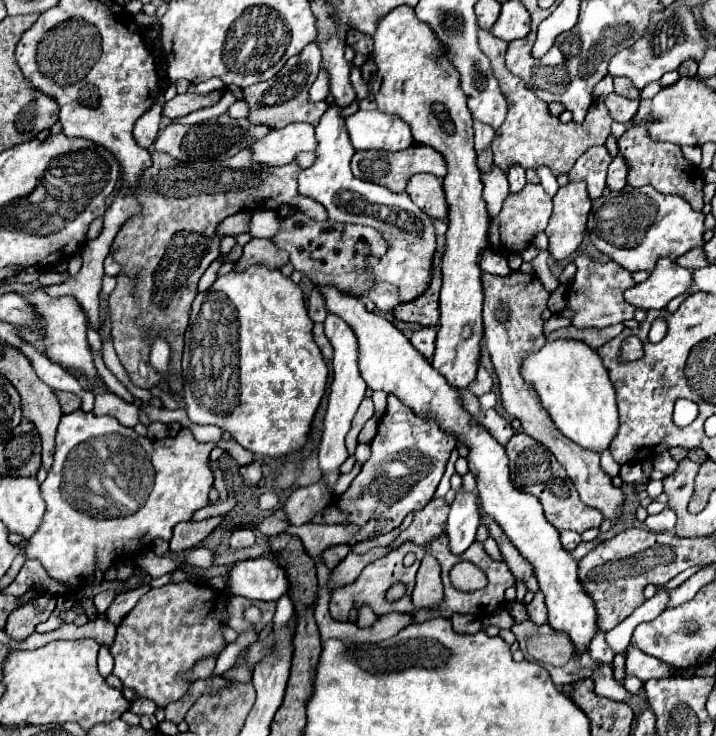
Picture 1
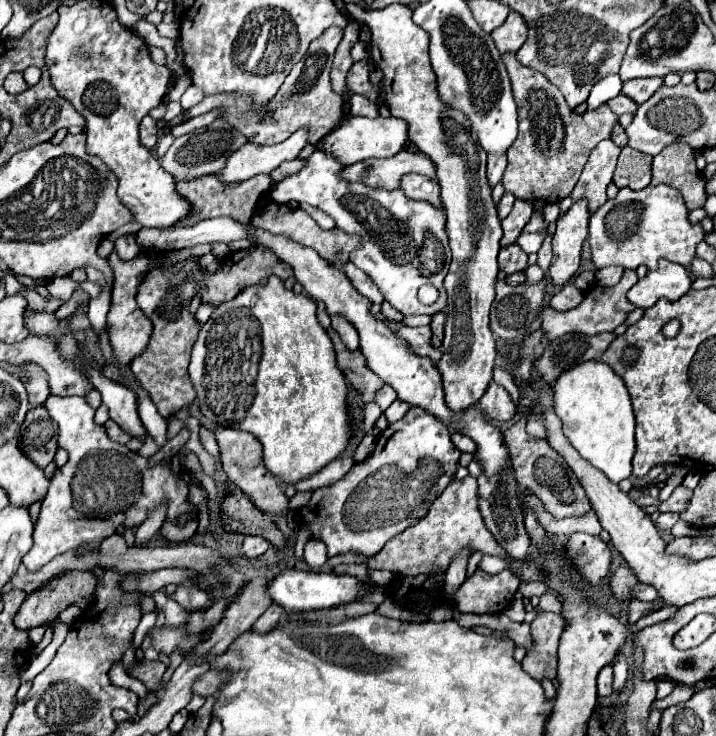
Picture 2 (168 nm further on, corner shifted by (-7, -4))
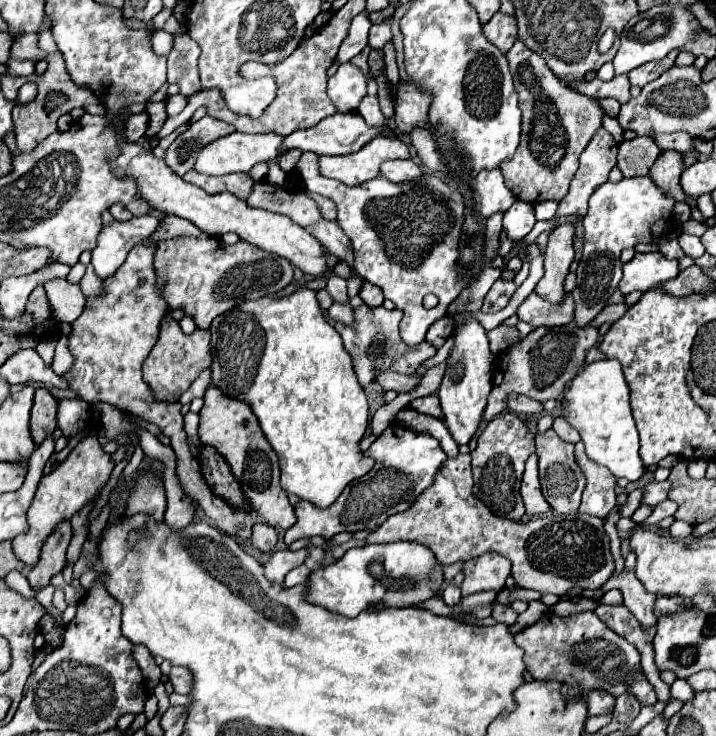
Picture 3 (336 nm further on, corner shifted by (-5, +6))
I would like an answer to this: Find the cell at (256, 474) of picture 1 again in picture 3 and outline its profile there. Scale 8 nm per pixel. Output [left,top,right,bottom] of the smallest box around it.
[198,384,296,530]

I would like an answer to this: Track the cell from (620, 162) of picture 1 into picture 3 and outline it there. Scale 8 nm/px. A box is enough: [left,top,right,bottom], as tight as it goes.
[618,136,660,178]

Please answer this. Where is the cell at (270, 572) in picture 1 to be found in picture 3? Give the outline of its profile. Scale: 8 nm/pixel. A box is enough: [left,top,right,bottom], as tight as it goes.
[310,542,444,616]

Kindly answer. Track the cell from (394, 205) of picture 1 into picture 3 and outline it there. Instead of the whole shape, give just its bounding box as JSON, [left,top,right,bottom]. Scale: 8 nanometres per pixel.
[296,152,468,346]

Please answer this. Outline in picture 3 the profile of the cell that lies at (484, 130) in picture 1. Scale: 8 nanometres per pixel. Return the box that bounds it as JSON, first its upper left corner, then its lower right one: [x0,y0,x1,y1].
[474,170,516,218]

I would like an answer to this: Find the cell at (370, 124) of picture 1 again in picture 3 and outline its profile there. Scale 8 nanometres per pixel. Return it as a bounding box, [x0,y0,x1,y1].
[280,114,384,156]

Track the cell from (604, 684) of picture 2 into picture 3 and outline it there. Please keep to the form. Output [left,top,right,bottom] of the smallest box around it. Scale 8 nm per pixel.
[586,690,616,716]

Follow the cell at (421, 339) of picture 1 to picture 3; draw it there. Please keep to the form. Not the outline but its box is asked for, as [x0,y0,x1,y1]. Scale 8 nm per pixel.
[324,304,436,386]

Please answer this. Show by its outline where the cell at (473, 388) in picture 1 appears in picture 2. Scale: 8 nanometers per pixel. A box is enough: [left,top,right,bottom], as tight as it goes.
[480,382,516,420]

